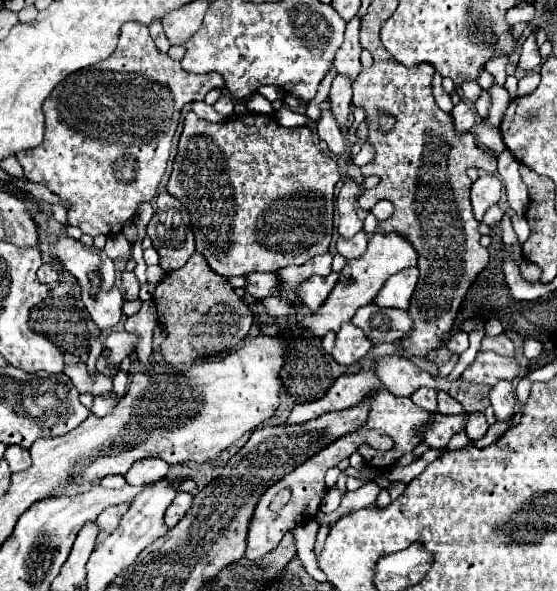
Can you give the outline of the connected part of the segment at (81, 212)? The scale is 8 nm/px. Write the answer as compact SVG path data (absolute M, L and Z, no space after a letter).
M124 24L118 48L108 60L70 74L50 92L42 104L46 116L42 144L18 152L16 158L24 168L26 180L44 184L62 200L70 202L68 218L70 222L76 220L76 226L84 234L114 236L136 214L140 202L150 202L156 196L184 104L204 100L204 96L216 88L224 88L224 78L218 72L182 72L180 62L158 52L148 28L142 28L142 24Z

